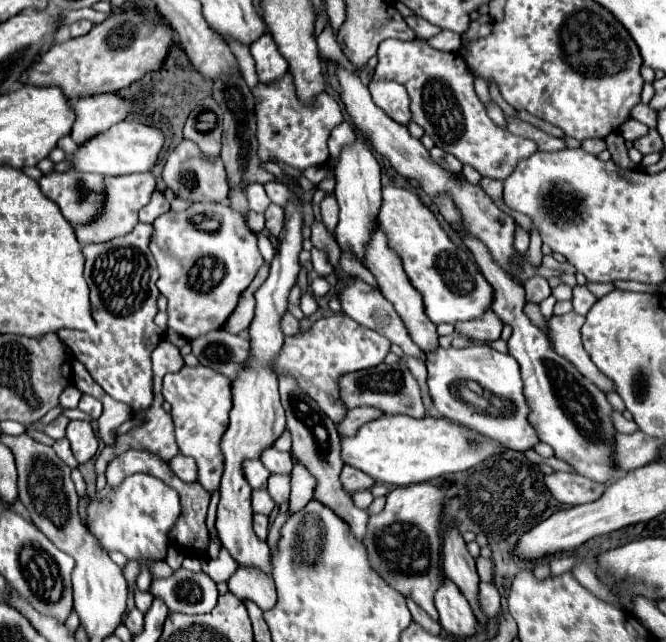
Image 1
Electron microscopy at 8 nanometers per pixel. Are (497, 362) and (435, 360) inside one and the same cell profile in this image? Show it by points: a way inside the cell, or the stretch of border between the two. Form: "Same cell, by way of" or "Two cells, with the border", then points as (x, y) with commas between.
Same cell, by way of (466, 365)

